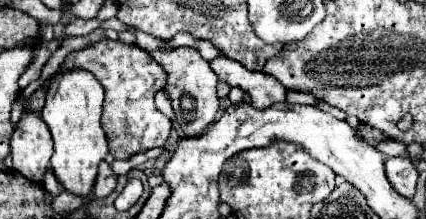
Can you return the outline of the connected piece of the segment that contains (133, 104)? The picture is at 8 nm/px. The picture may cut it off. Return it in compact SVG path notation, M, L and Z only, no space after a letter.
M98 41L80 51L72 51L60 71L84 69L90 71L104 87L106 101L104 101L104 131L108 137L110 153L126 161L136 153L162 147L172 131L172 121L162 115L154 105L154 95L164 87L164 69L150 57L148 51L140 49L138 45L128 45L122 41Z

